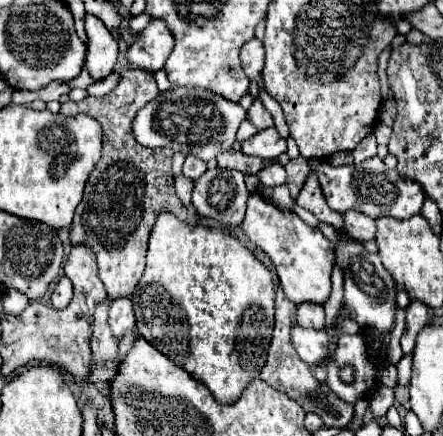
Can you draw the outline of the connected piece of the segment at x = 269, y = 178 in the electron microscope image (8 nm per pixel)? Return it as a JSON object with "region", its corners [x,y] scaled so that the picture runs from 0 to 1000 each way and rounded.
{"region":[[[619,372],[609,381],[596,381],[582,394],[582,408],[596,427],[632,427],[632,422],[646,422],[646,390],[628,372]]]}

